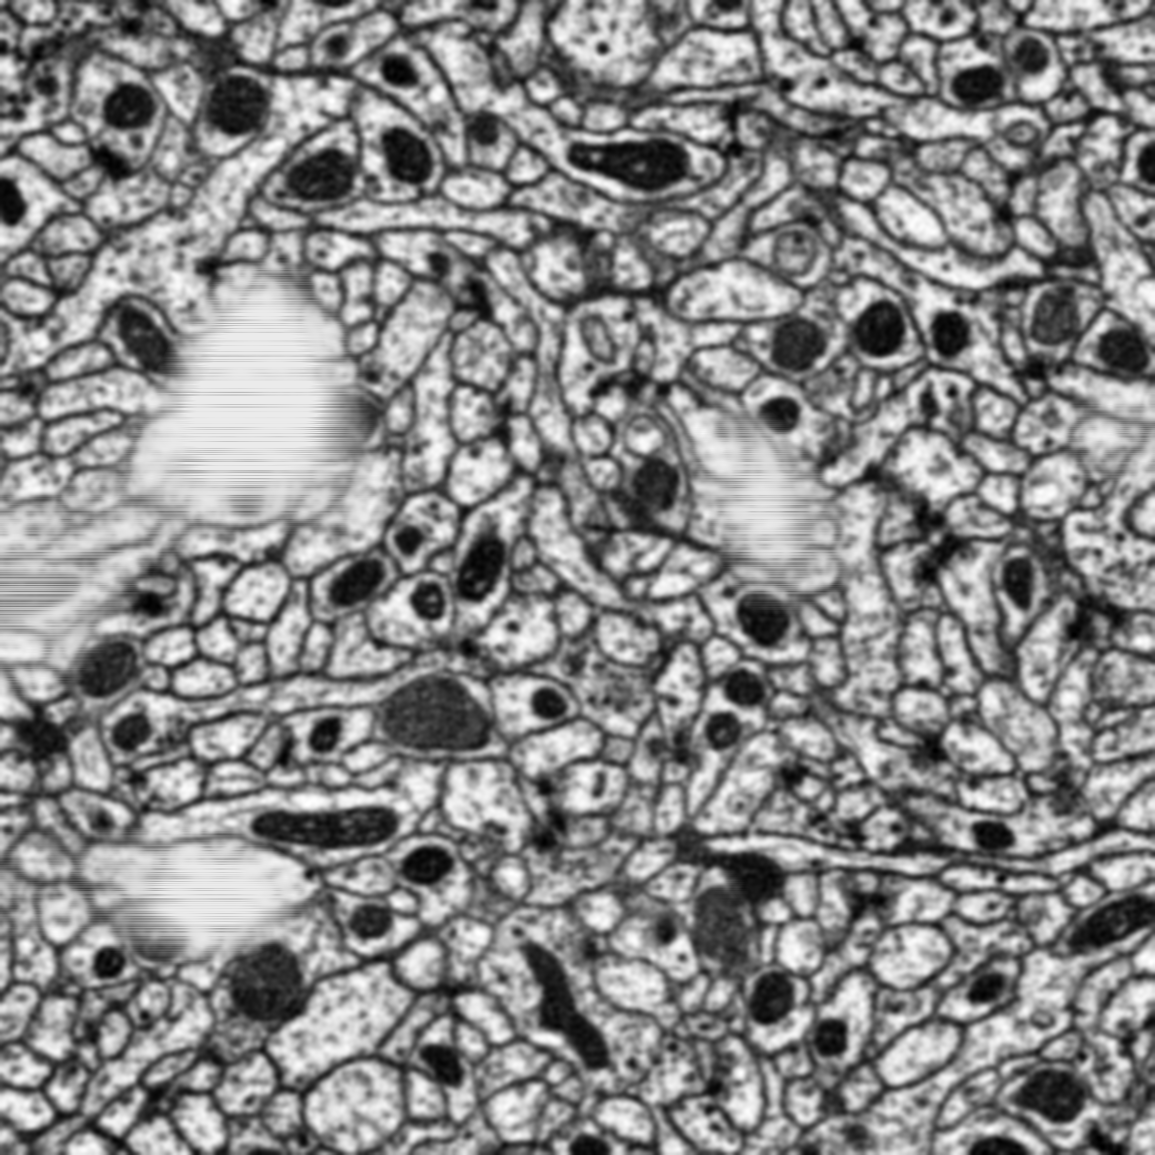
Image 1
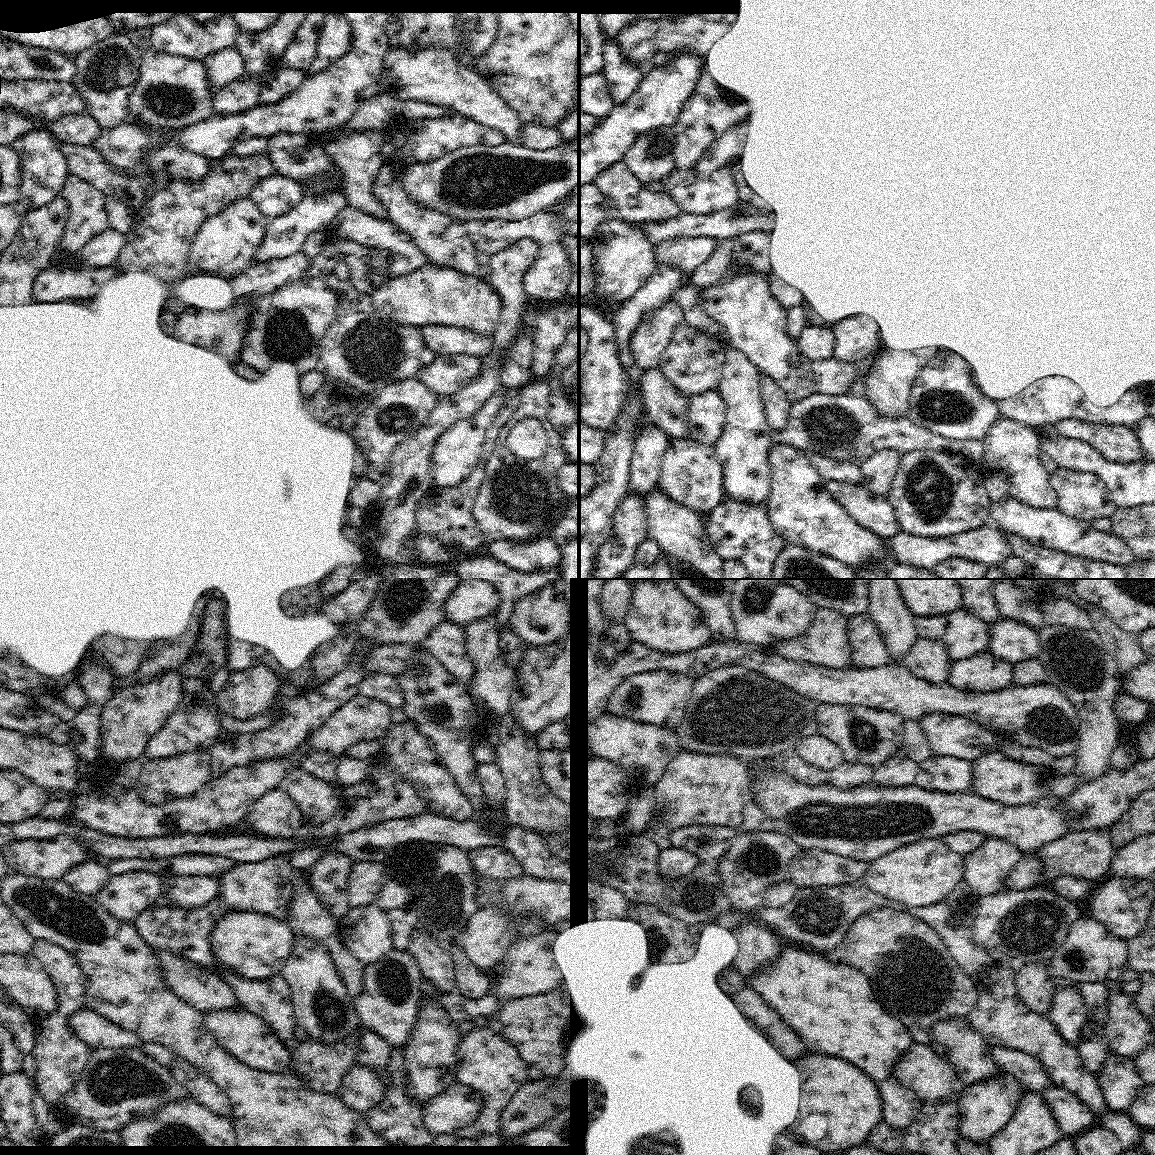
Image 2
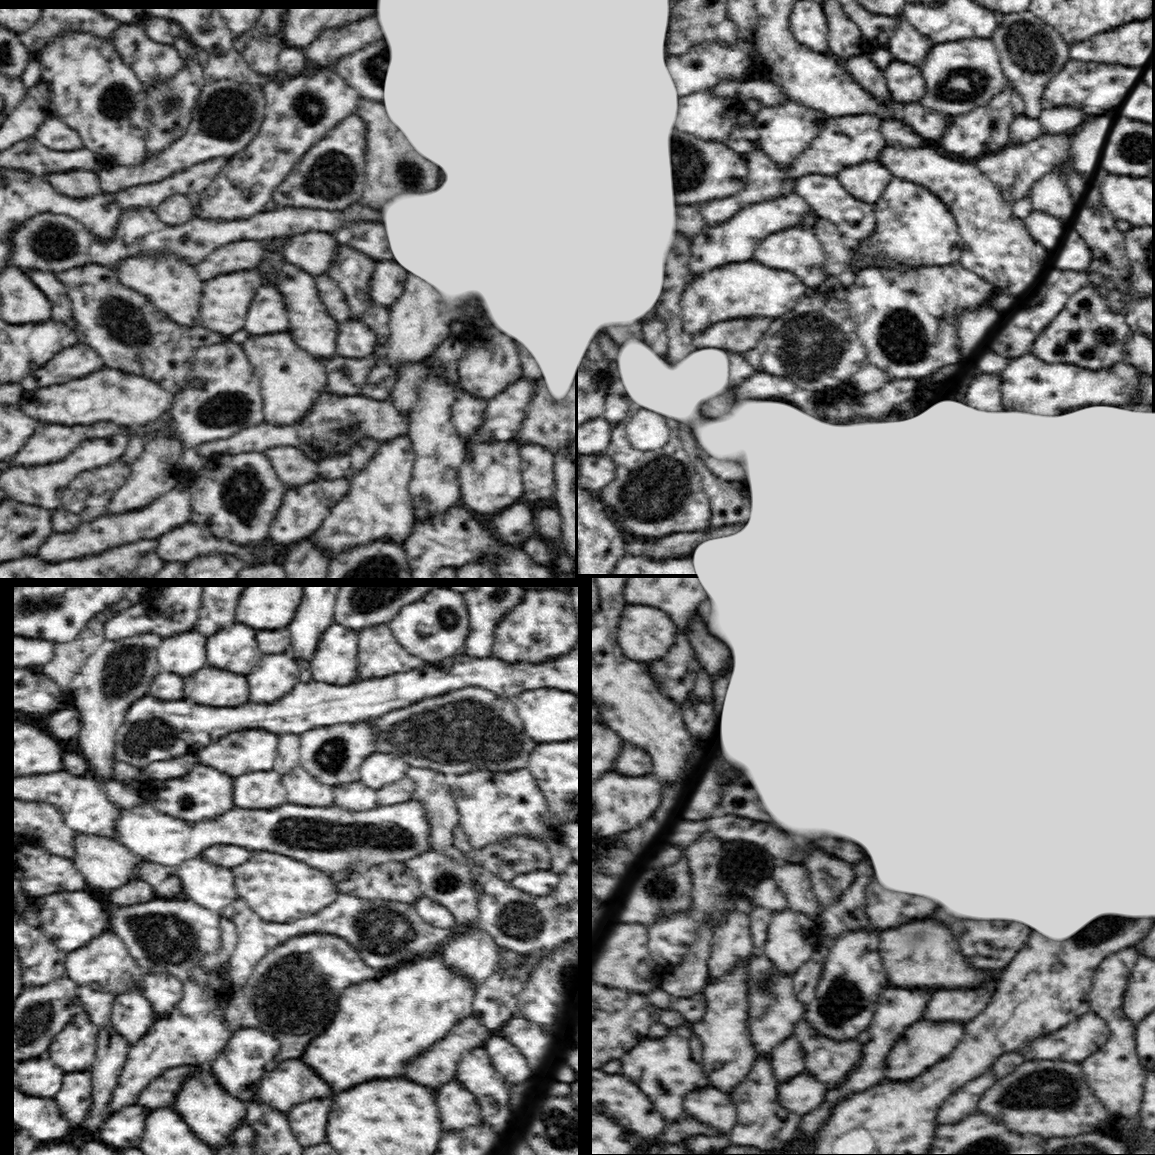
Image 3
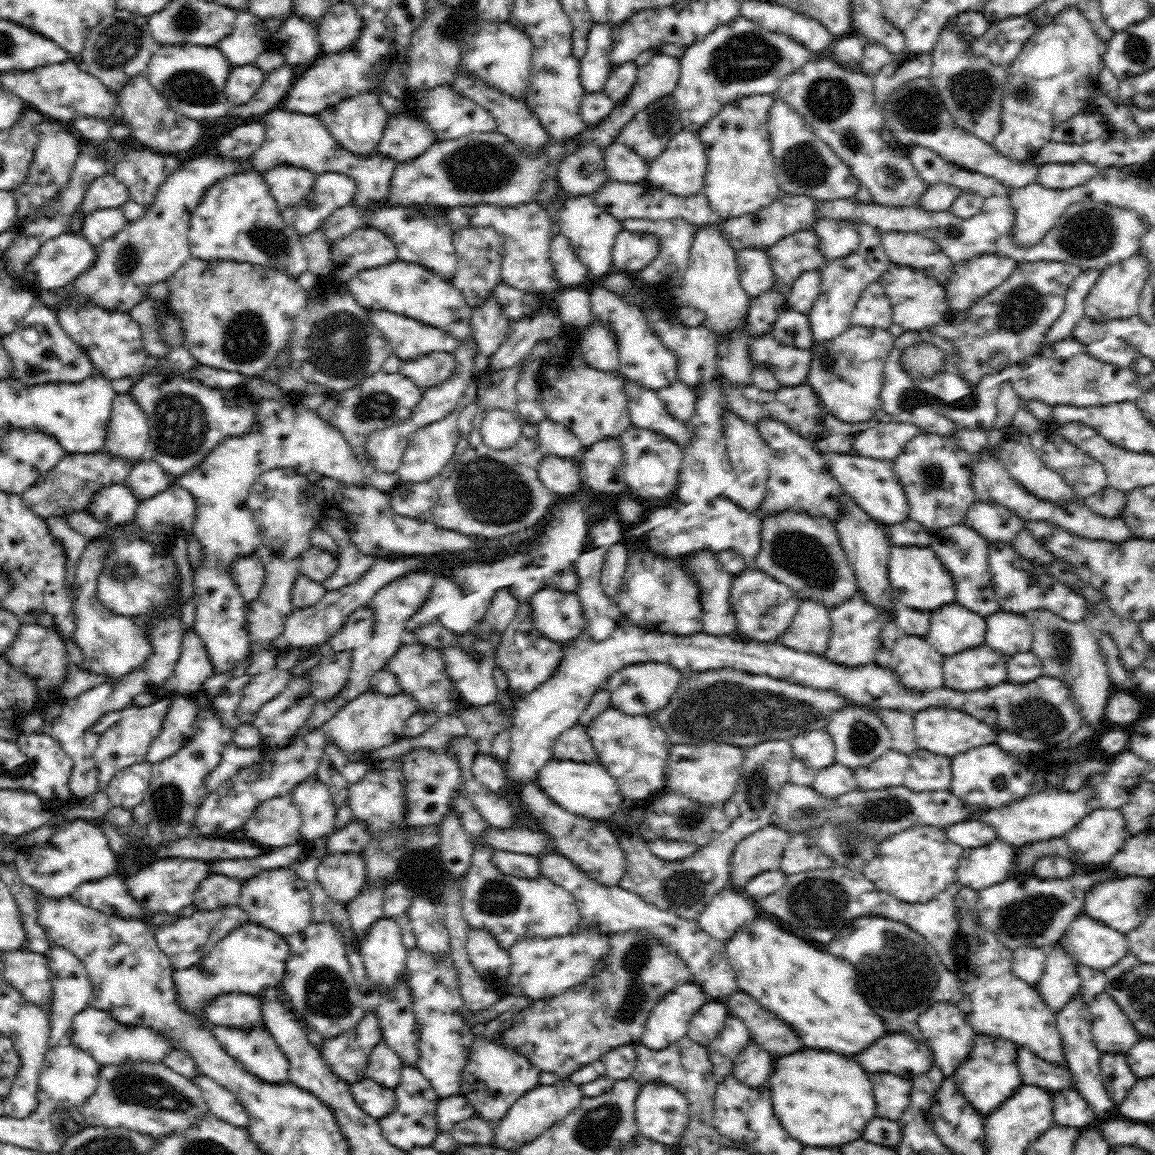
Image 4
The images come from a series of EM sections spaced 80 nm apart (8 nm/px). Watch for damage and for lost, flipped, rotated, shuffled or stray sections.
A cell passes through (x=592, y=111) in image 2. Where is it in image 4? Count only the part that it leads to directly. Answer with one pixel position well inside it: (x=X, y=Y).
(x=595, y=68)

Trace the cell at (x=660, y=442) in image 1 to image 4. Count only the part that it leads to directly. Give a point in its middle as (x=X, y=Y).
(x=500, y=430)

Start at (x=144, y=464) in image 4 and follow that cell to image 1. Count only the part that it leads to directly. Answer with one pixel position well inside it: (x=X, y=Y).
(x=1000, y=492)

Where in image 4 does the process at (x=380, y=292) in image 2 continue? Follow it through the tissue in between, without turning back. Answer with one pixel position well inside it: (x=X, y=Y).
(x=409, y=290)

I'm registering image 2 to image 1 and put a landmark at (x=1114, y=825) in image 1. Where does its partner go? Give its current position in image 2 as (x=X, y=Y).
(x=50, y=810)

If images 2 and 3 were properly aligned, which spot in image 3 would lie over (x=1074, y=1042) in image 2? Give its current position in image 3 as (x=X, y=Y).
(x=126, y=1058)

